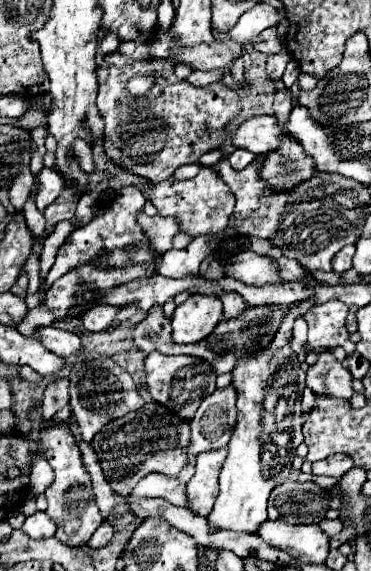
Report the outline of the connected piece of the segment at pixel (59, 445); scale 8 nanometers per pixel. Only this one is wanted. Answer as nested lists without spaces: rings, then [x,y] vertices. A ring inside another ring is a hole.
[[[49,423],[39,435],[43,457],[49,461],[49,465],[55,471],[55,481],[53,485],[45,491],[49,509],[47,515],[57,523],[57,533],[55,537],[69,545],[69,547],[83,547],[89,537],[95,533],[95,529],[103,523],[103,517],[93,501],[93,491],[89,485],[89,475],[85,473],[85,467],[81,465],[81,453],[77,449],[77,443],[73,441],[73,435],[69,433],[67,423]]]

